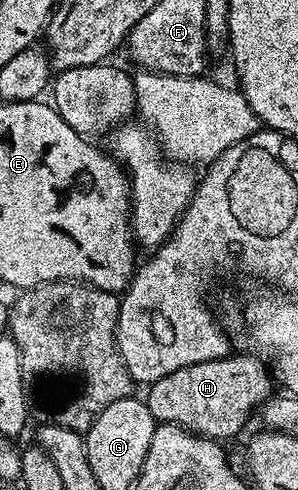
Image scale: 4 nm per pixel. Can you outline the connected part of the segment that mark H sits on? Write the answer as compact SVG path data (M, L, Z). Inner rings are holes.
M230 353L223 359L175 369L175 373L148 384L147 391L149 408L158 424L174 423L204 439L226 441L235 438L261 403L274 394L275 380L260 358Z

